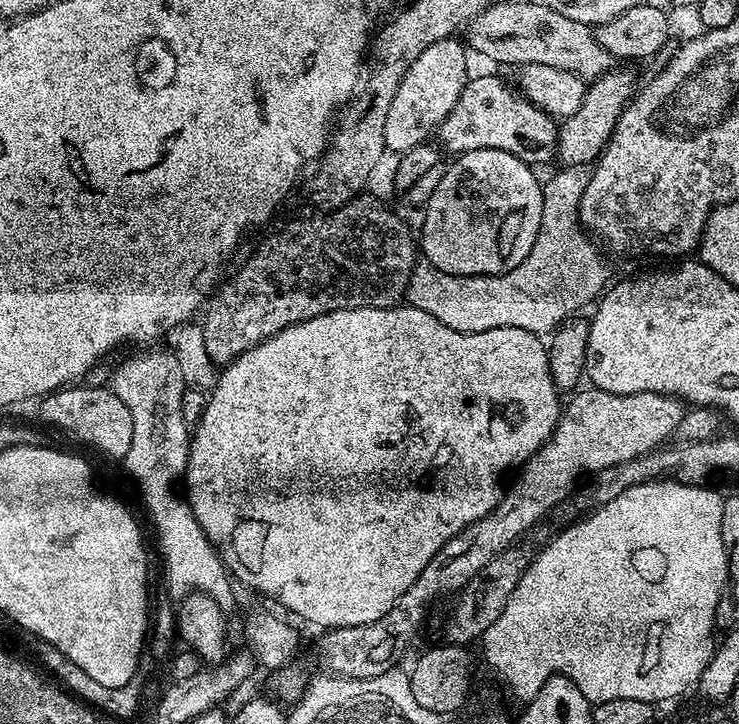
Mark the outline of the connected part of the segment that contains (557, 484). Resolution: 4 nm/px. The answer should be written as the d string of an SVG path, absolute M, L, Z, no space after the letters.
M588 386L585 389L585 392L577 391L575 393L577 396L569 404L567 401L563 405L560 420L552 431L552 437L525 464L519 465L518 471L511 477L512 485L509 488L507 485L503 489L500 501L494 506L494 510L490 510L473 524L466 525L458 535L451 536L442 546L442 550L438 550L434 558L426 562L426 570L422 570L422 574L414 578L411 586L397 598L394 606L390 606L390 610L386 610L386 614L382 614L382 618L360 626L329 628L321 635L324 637L320 640L320 660L328 667L325 669L329 673L347 676L350 680L365 680L387 672L397 663L396 655L415 638L416 631L424 624L424 615L427 614L428 607L439 596L452 591L455 593L468 581L481 575L484 567L494 562L494 558L503 556L506 549L513 547L519 541L516 539L523 532L530 531L547 512L549 515L563 500L569 499L577 485L585 478L606 470L610 466L618 466L618 462L630 462L630 458L638 458L642 454L653 452L665 442L671 441L674 430L678 422L682 422L686 411L685 405L675 396L663 396L657 392L610 394L601 388Z

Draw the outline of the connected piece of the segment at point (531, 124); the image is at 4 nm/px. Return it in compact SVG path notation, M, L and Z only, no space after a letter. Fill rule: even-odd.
M496 76L469 79L458 102L440 123L438 144L445 153L459 154L470 150L506 150L529 166L544 164L554 156L554 137L558 124L541 108L535 108L515 87L503 84ZM448 151L448 152L447 152Z

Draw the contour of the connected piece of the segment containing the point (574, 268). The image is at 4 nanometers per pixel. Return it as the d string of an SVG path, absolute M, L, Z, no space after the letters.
M566 166L560 171L543 181L540 233L534 238L530 254L514 270L501 276L459 276L420 262L410 274L407 303L426 310L442 326L450 326L450 330L485 332L498 326L518 326L518 330L530 330L541 338L555 332L569 316L579 313L583 304L591 305L609 287L610 279L607 264L580 222L580 199L590 172L584 166Z

